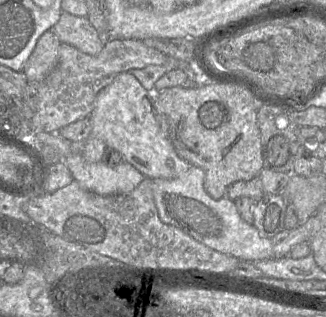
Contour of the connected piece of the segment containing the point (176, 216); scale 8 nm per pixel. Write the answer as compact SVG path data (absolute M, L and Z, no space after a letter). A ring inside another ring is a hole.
M191 165L184 174L176 178L152 179L153 197L160 220L183 230L209 248L236 257L240 261L273 258L271 239L262 236L253 224L242 219L234 200L226 196L220 199L210 197L204 189L204 178L203 169Z

